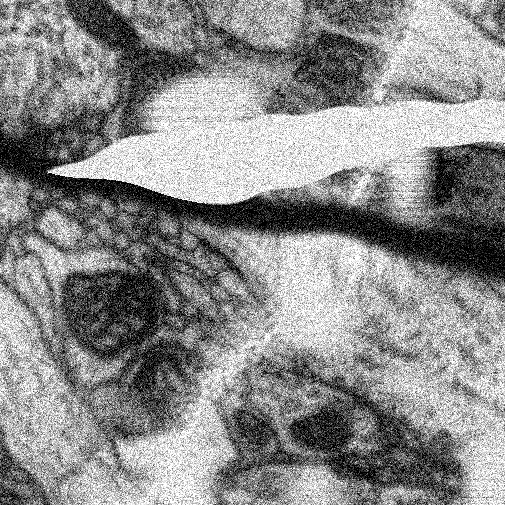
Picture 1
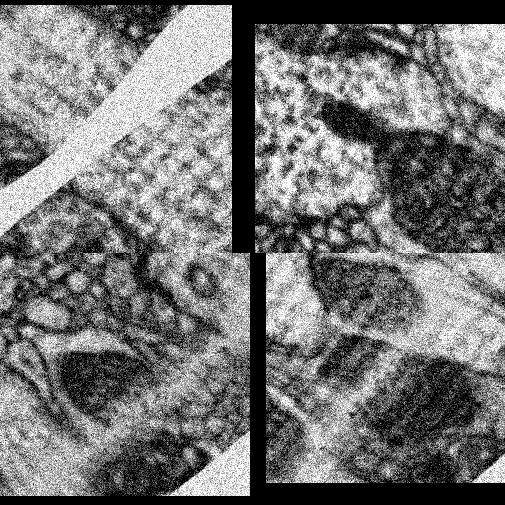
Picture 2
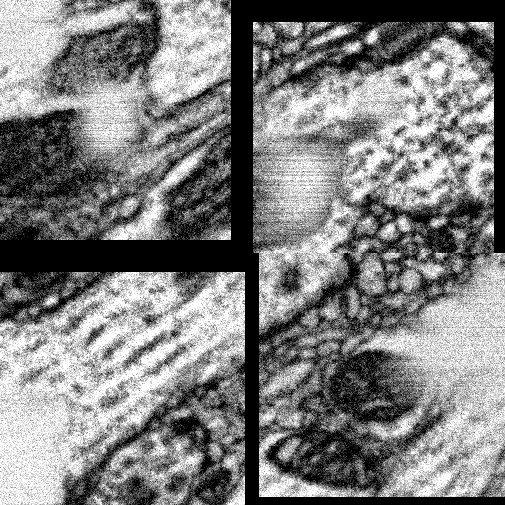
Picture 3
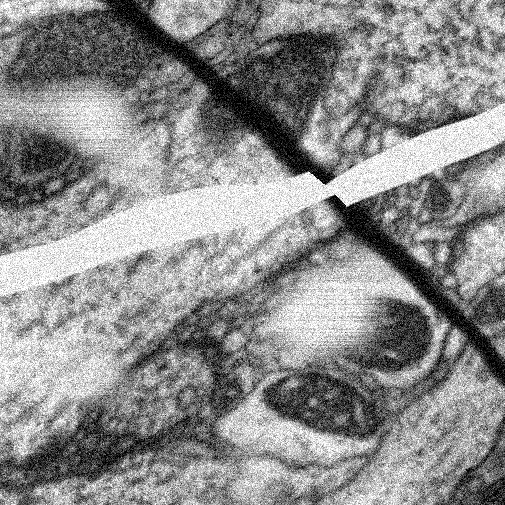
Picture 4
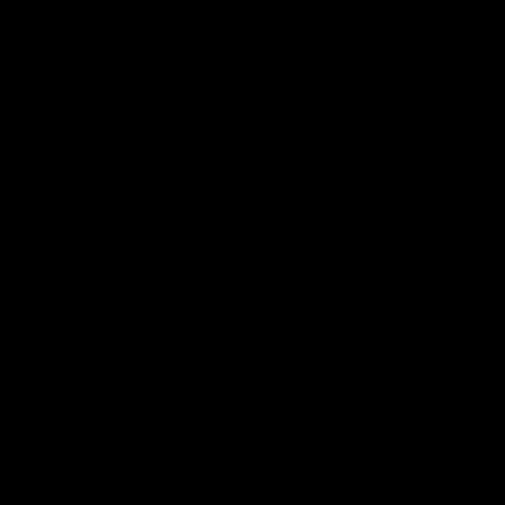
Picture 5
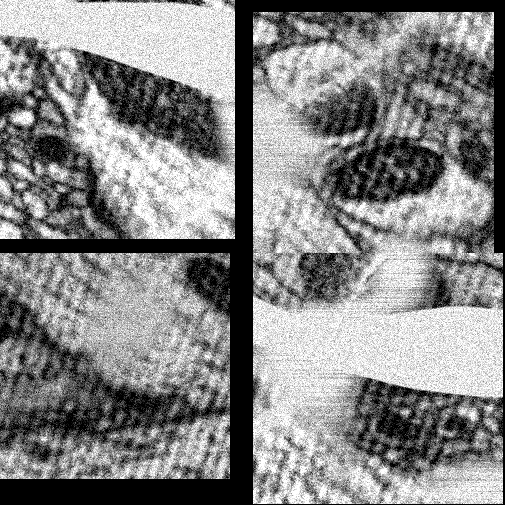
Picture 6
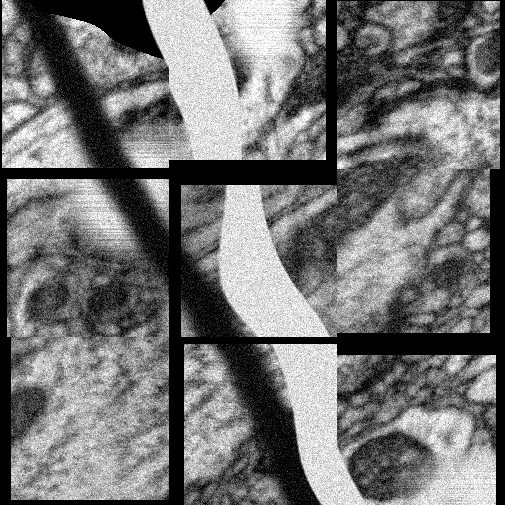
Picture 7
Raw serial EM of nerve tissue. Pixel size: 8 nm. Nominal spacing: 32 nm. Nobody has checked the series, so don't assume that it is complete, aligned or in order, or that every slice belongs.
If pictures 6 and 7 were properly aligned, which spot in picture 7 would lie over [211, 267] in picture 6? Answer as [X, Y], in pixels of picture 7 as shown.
[17, 400]

